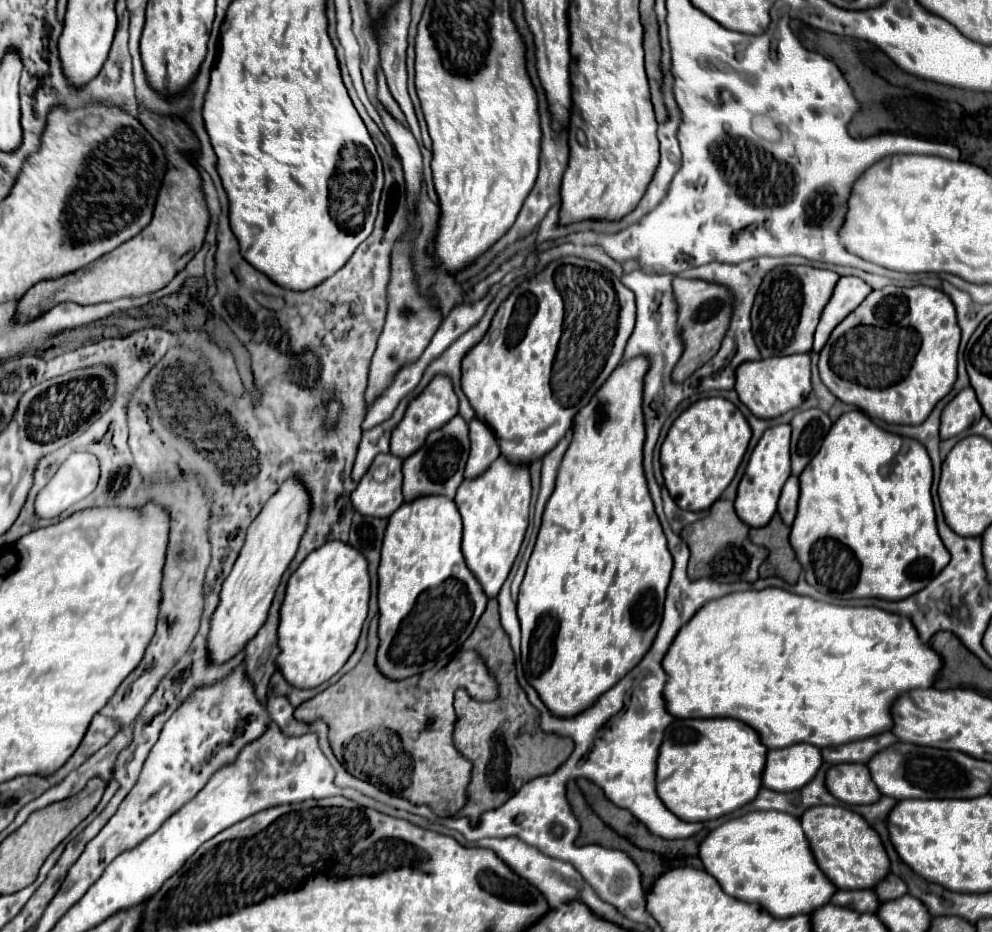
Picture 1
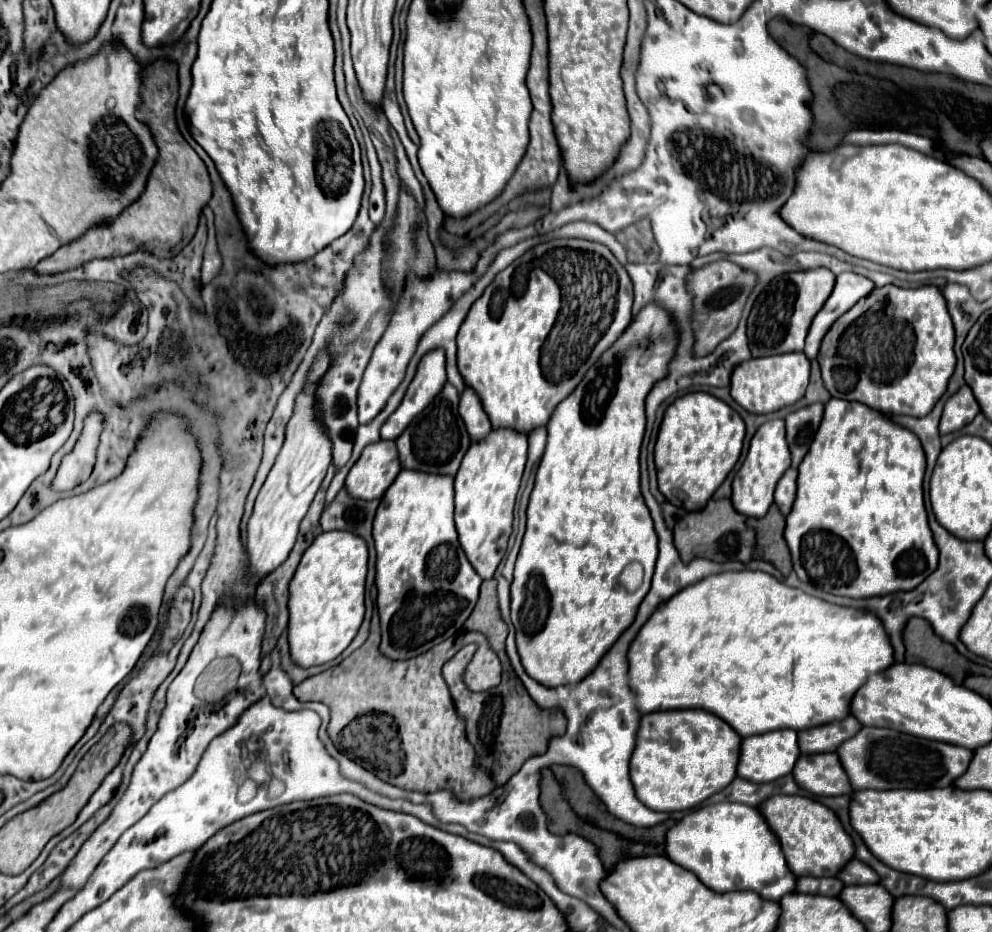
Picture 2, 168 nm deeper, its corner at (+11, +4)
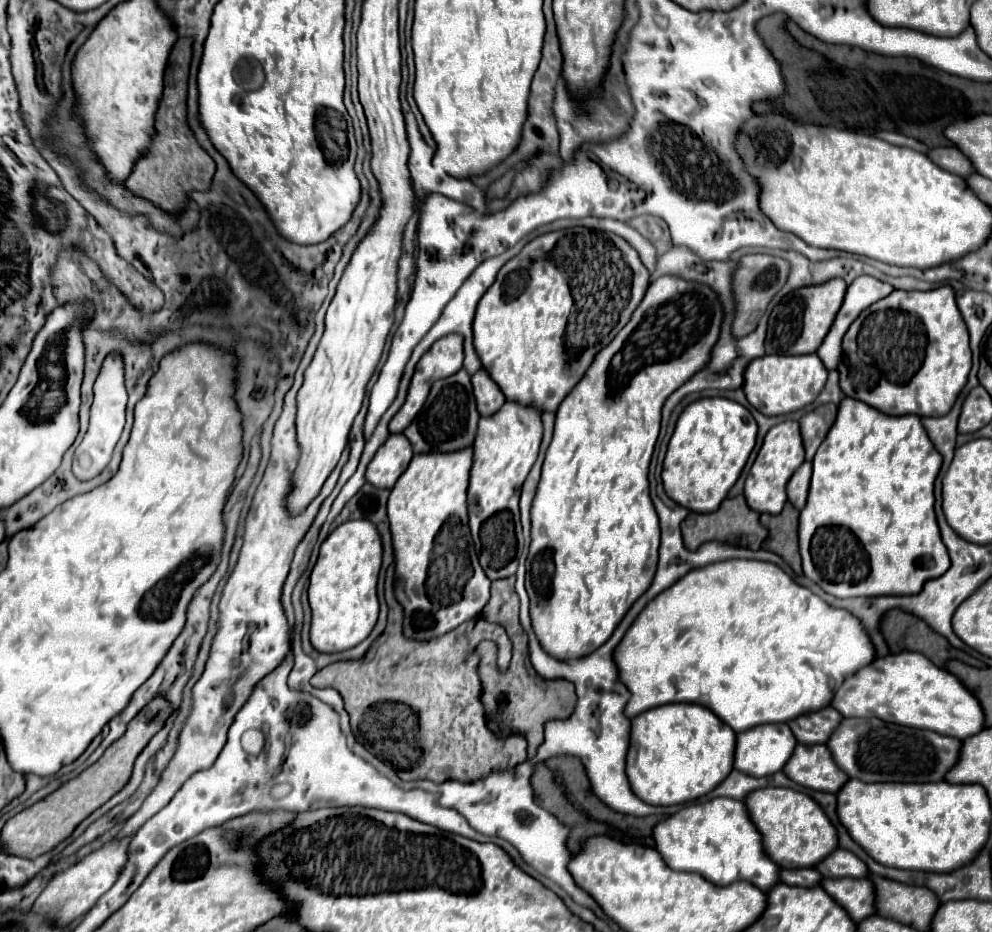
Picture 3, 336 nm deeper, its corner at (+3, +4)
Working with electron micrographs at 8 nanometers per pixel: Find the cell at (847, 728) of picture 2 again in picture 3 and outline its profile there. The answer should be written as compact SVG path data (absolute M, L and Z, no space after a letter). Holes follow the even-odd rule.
M827 707L821 711L811 711L809 715L799 715L791 719L787 725L799 743L811 745L811 743L827 743L827 739L841 723L841 719L843 717L839 711Z

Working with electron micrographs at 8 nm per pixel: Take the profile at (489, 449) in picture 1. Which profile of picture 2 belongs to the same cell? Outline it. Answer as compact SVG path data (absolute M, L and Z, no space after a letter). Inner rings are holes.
M467 387L465 393L461 395L459 401L459 411L461 411L461 419L469 431L469 439L471 441L481 441L491 433L491 423L489 417L485 415L481 401L477 395L473 395L473 391Z

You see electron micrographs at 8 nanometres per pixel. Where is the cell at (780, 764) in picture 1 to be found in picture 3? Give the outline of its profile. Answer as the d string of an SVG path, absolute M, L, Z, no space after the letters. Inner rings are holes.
M771 723L769 727L737 733L733 767L753 777L773 775L783 769L795 745L797 741L785 723Z

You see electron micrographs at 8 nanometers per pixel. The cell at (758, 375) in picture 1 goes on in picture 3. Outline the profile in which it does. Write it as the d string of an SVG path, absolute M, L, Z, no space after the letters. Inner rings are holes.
M815 353L793 355L793 357L765 355L749 363L745 371L743 391L747 395L747 401L763 415L785 415L785 413L799 411L807 407L809 403L813 403L817 395L821 393L825 381L827 381L827 369Z

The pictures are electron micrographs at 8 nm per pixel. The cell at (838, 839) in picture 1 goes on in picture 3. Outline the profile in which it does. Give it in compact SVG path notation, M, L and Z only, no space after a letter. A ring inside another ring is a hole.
M763 787L763 789L751 791L749 799L745 799L743 803L747 807L747 813L749 813L753 825L761 833L765 855L769 859L773 859L773 863L783 867L783 869L813 867L815 863L825 859L833 849L837 849L837 831L835 831L835 827L831 825L831 821L823 813L823 809L809 795L805 795L801 791L793 791L793 789L785 789L785 787Z

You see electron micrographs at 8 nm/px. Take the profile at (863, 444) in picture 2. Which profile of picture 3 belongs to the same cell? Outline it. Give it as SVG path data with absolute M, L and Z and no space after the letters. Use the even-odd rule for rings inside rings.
M845 397L839 405L837 421L831 427L829 435L821 443L821 447L815 453L813 459L813 477L811 477L811 489L807 497L807 505L801 511L799 517L799 549L803 557L803 573L807 579L817 583L825 593L835 595L835 597L877 597L877 595L915 595L921 591L921 587L929 579L941 577L949 569L949 555L947 549L941 541L939 527L937 527L937 517L935 517L935 479L941 469L941 453L933 447L933 441L929 435L925 435L925 427L921 427L921 417L919 415L901 415L901 417L889 417L881 411L875 411L867 403L855 401L851 397Z

